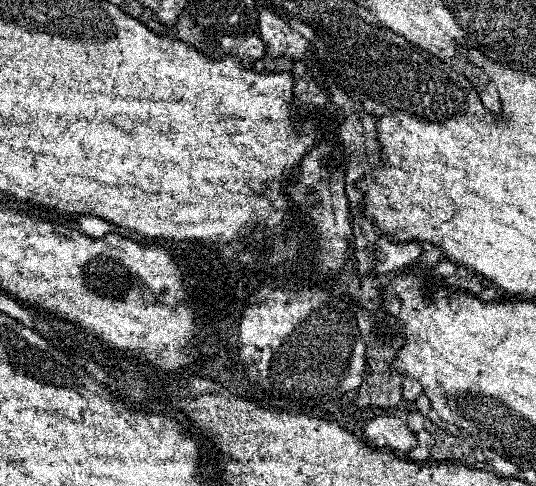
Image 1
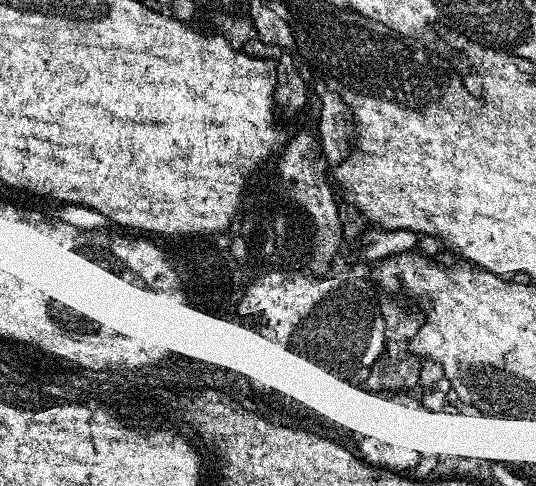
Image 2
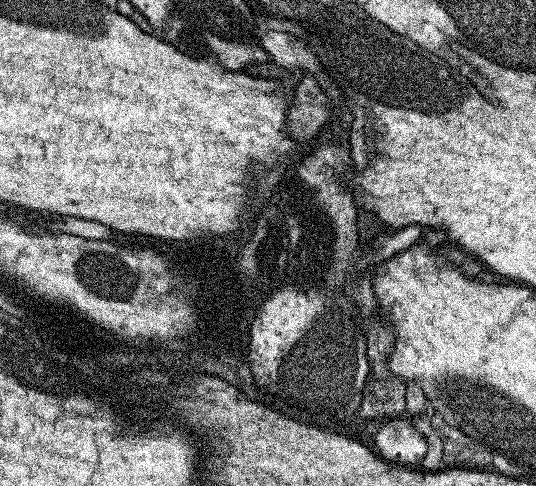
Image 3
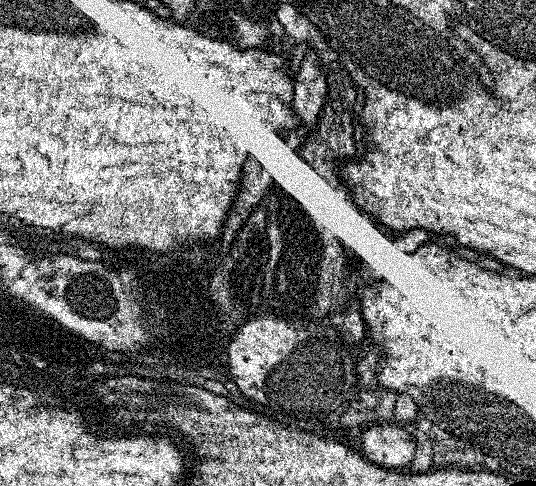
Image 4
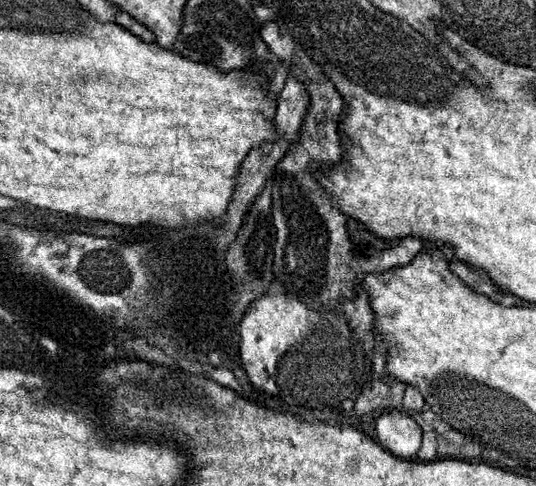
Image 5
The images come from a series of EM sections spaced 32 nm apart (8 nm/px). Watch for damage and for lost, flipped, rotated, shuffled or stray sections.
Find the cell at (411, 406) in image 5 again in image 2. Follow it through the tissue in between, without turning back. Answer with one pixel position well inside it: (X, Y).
(431, 372)

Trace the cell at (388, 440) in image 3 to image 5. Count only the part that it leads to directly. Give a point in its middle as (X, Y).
(397, 433)

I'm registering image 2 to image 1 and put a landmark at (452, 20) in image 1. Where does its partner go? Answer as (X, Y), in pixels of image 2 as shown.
(433, 5)

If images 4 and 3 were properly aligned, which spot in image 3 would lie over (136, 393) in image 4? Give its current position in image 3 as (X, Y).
(154, 386)

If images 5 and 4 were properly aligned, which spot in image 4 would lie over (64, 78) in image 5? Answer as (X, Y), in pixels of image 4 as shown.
(64, 77)

